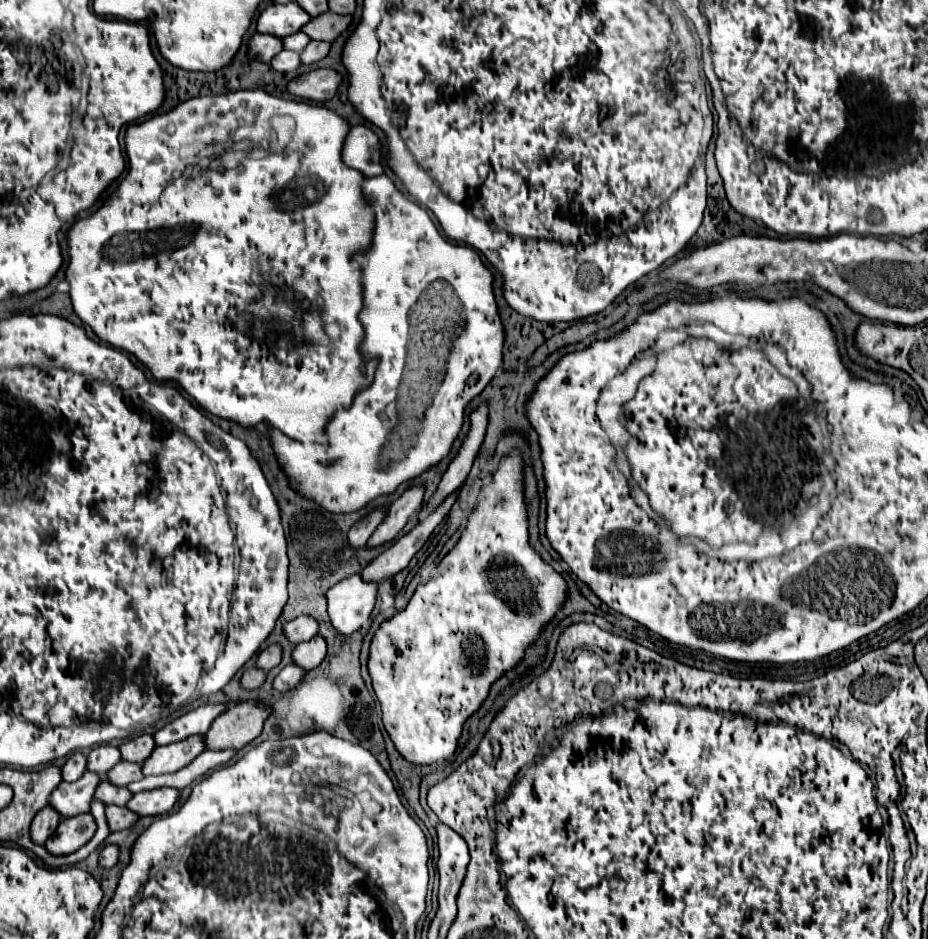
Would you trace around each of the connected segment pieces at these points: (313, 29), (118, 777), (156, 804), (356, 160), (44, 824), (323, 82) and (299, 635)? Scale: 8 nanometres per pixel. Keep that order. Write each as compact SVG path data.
M321 13L319 17L311 19L303 31L311 37L311 39L319 39L319 41L329 41L333 43L349 25L351 25L353 17L351 15L337 15L337 13Z
M121 761L117 763L109 773L107 779L119 787L129 785L133 781L141 781L143 779L143 771L141 771L141 763L131 763L131 761Z
M159 787L151 791L141 791L131 797L127 807L139 815L165 815L179 801L181 791L175 787Z
M365 125L351 127L343 145L343 161L353 169L363 171L367 177L383 175L383 143L379 135Z
M51 805L43 807L43 809L35 815L35 819L33 819L33 823L31 823L31 839L33 839L35 843L43 845L43 843L51 837L51 833L55 833L59 821L61 821L61 815L59 815L57 809L53 809Z
M311 69L293 81L289 81L289 91L301 99L329 101L337 95L343 77L335 69Z
M301 615L293 621L289 621L285 625L285 635L293 641L293 643L301 643L301 641L309 641L311 637L315 637L319 631L317 619L309 617L309 615Z

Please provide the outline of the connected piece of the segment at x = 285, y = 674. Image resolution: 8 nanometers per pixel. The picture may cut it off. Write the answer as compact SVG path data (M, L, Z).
M287 665L285 669L281 669L281 673L273 679L273 687L275 691L287 691L287 689L295 689L303 677L307 675L305 669L299 669L299 665Z

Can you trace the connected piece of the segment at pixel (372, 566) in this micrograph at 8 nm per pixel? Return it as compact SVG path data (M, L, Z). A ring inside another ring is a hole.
M457 489L455 493L451 493L451 497L447 499L447 503L439 505L439 509L435 509L435 513L429 513L423 521L419 521L409 533L405 533L399 541L395 541L391 547L387 547L381 555L377 555L365 569L363 569L363 579L365 581L383 581L385 577L391 577L395 573L399 573L401 569L405 569L409 565L409 561L413 559L413 555L425 545L425 541L429 539L429 535L433 533L433 529L449 515L453 503L459 497Z

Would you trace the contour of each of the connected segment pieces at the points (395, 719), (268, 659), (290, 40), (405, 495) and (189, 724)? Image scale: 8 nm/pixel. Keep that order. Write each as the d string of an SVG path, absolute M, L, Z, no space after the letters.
M513 451L509 457L501 459L499 463L499 469L497 473L493 475L491 483L483 489L483 495L479 499L479 505L475 507L475 513L473 517L469 519L467 523L467 529L465 533L461 535L459 543L441 559L441 563L435 567L435 571L431 573L431 577L421 583L409 605L397 613L393 619L385 621L375 637L373 637L373 643L371 643L371 651L369 651L369 673L371 673L371 679L373 679L373 689L375 689L375 695L381 703L381 711L383 711L383 725L391 737L391 741L395 743L397 751L411 763L417 763L417 765L429 765L429 763L435 763L439 759L447 759L453 755L455 747L457 747L457 739L461 735L461 727L465 723L465 719L469 715L473 715L481 703L485 701L487 693L489 693L489 687L491 683L501 677L503 671L515 667L515 663L519 663L523 659L523 651L525 647L537 639L537 633L541 631L541 627L557 613L557 609L563 605L565 601L565 595L567 595L567 587L565 587L565 581L563 577L553 571L553 567L549 567L529 545L529 533L527 533L527 513L525 513L525 503L523 503L523 469L521 469L521 457L517 451Z
M271 645L271 647L267 647L265 651L259 653L257 667L265 669L265 671L271 671L273 667L277 667L281 663L281 659L283 659L283 647L281 645Z
M299 31L299 33L293 33L293 35L285 37L285 39L283 39L283 47L289 49L289 51L303 53L303 49L309 45L309 41L311 41L311 39L307 39L307 35L305 35L303 31Z
M411 485L411 487L407 487L401 493L401 497L391 503L383 525L379 525L379 529L371 535L367 545L369 547L377 547L377 545L383 545L383 543L395 539L395 535L405 527L409 517L421 507L423 493L425 493L425 485Z
M207 703L201 705L195 711L185 713L183 717L167 723L165 727L161 727L153 737L157 745L169 745L175 741L181 741L185 737L191 735L205 735L207 729L211 727L211 723L215 721L215 717L219 717L219 713L225 713L231 707L231 703Z

